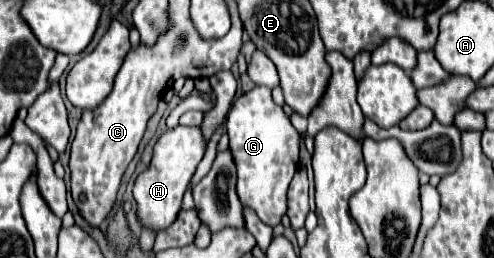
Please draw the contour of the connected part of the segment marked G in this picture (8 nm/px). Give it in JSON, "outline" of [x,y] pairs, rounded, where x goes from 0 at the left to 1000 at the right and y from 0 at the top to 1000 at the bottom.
{"outline":[[[516,333],[472,395],[455,465],[464,581],[480,636],[480,760],[492,798],[508,806],[528,860],[561,876],[581,822],[581,729],[605,628],[605,512],[589,488],[585,450],[549,380],[549,349]]]}

